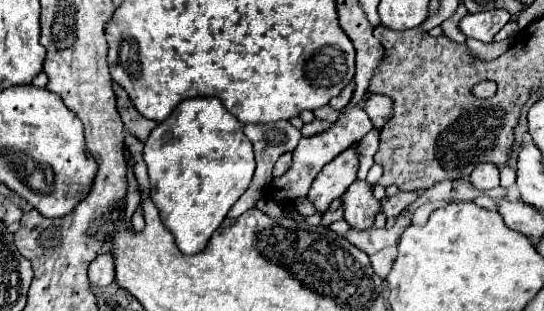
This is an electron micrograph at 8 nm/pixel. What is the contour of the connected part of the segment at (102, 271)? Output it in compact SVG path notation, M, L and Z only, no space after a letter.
M110 252L98 254L90 268L88 268L88 278L94 286L110 286L116 278L116 268L114 268L114 256Z

